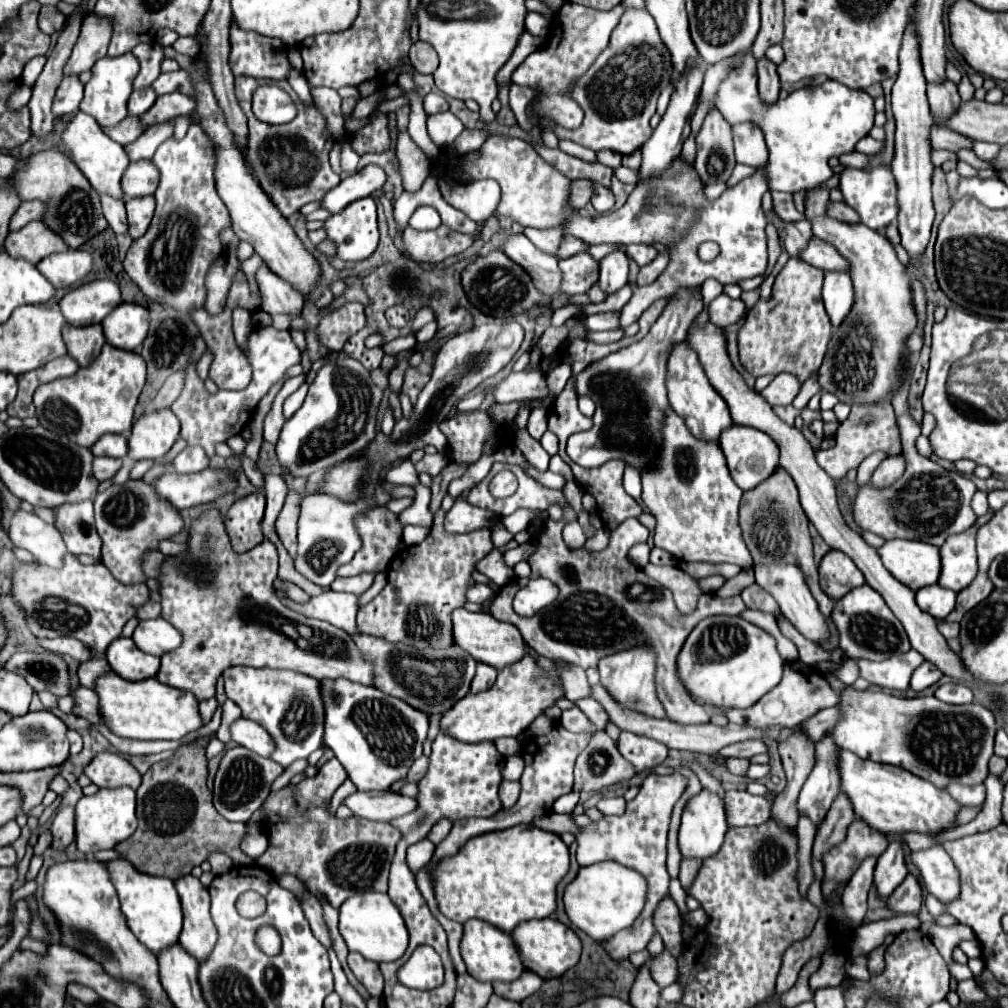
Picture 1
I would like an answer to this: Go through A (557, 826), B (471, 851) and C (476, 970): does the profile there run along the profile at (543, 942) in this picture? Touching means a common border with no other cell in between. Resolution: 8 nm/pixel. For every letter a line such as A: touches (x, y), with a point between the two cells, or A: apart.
A: apart
B: touches (529, 920)
C: touches (517, 950)

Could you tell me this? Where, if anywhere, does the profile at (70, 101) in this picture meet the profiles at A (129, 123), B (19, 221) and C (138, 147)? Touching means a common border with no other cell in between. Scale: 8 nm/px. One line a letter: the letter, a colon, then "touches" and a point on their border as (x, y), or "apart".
A: apart
B: apart
C: apart

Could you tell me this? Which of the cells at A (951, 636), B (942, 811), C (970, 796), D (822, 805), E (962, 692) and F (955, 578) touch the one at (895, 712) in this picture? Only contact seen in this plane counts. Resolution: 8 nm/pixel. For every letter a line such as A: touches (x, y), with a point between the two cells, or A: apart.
A: apart
B: touches (895, 766)
C: touches (964, 784)
D: touches (833, 740)
E: touches (951, 703)
F: apart

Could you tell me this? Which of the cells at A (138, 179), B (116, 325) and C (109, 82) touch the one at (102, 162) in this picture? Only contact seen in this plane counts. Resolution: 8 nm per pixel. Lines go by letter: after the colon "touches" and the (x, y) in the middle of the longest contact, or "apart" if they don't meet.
A: touches (121, 179)
B: apart
C: touches (92, 117)

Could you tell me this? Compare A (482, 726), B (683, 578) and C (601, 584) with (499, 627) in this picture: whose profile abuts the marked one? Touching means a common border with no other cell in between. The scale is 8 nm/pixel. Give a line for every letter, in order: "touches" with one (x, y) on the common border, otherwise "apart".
A: touches (512, 664)
B: apart
C: touches (511, 624)

